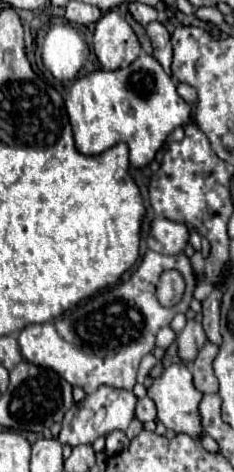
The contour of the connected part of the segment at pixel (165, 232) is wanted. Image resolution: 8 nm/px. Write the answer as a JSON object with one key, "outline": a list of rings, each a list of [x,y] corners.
{"outline":[[[155,217],[151,221],[151,229],[147,235],[147,247],[157,253],[181,253],[187,245],[189,233],[183,223],[175,223],[163,217]]]}

